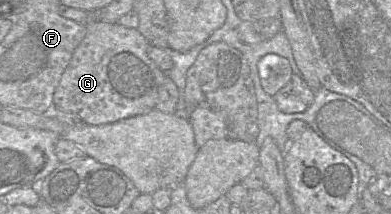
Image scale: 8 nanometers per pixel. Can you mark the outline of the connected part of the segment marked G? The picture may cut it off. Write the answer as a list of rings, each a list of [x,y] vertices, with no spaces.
[[[92,19],[86,24],[86,33],[74,50],[54,92],[53,108],[76,114],[81,122],[104,125],[147,113],[155,108],[159,87],[167,76],[148,55],[147,39],[137,28],[128,28],[117,22]]]

